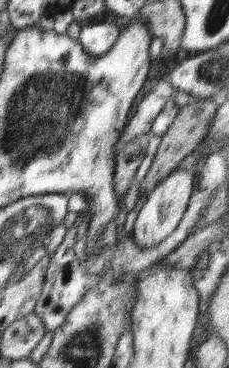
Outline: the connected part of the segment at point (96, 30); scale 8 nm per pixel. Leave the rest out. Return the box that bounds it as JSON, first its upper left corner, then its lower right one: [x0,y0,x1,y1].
[77,22,120,56]

